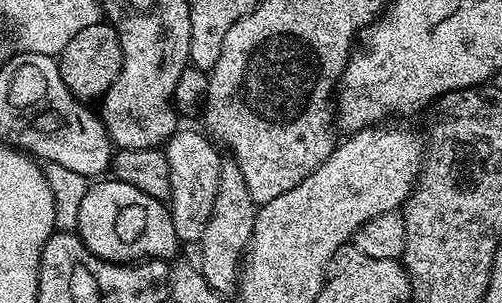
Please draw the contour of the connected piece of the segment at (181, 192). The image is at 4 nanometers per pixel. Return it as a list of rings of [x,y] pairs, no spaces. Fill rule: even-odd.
[[[181,128],[162,149],[169,163],[169,181],[172,184],[170,198],[172,222],[176,237],[181,243],[199,242],[212,214],[214,195],[218,195],[218,175],[222,154],[211,145],[213,142],[203,132],[200,133]]]

